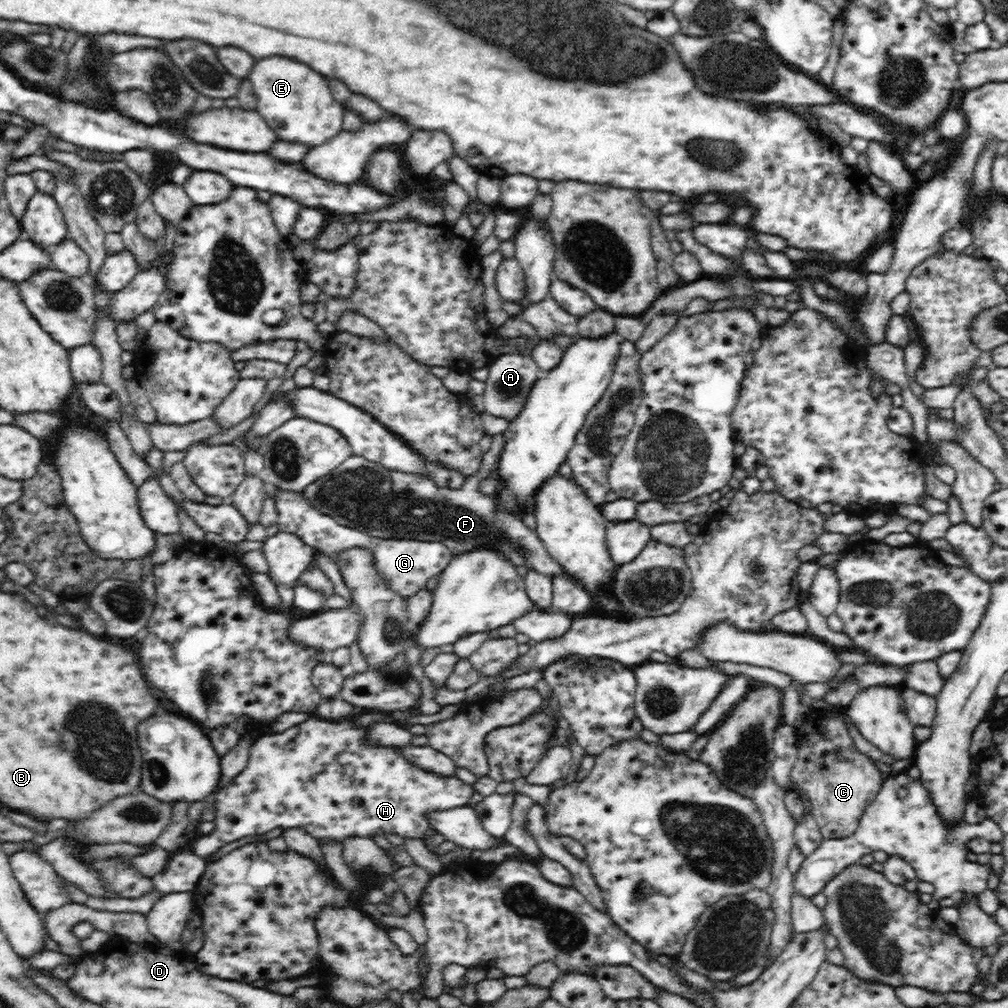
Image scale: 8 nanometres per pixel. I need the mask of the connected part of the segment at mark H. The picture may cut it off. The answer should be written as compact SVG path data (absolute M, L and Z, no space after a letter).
M310 714L310 720L304 721L300 726L294 726L282 734L266 734L257 738L256 744L252 743L249 750L249 760L243 768L243 772L235 776L230 782L226 782L226 786L222 786L218 792L213 794L212 802L215 806L214 830L212 834L200 837L192 846L192 851L196 856L206 859L213 855L222 846L234 840L240 840L244 836L262 835L274 828L304 828L308 834L312 835L318 842L320 841L340 841L349 836L372 836L372 834L398 834L402 838L422 838L425 836L429 828L429 818L434 812L442 812L460 806L466 806L474 789L467 783L461 782L458 778L452 779L444 776L424 771L421 767L409 762L408 759L401 754L400 748L390 746L390 748L368 748L368 744L364 742L364 728L356 728L354 722L338 719L338 722L326 722L326 720L316 720L316 715Z

